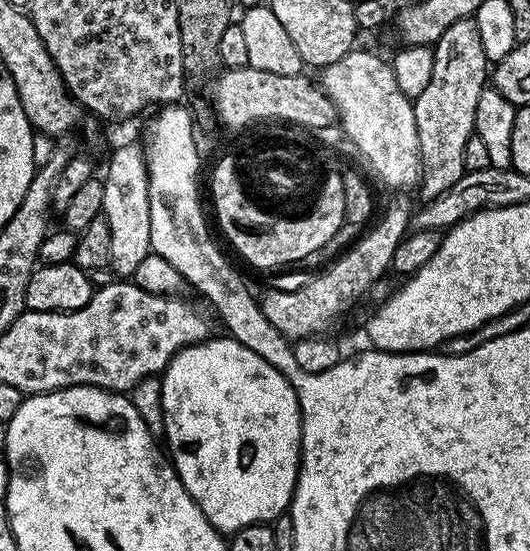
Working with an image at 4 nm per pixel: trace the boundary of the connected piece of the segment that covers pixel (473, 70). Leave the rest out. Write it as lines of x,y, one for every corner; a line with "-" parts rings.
465,19
458,23
450,23
446,31
442,31
442,39
438,39
432,49
434,55
434,71
430,83
426,83
426,91
414,98
412,110
414,111
414,123
418,131
418,143
420,144
420,189
421,202
438,199
445,191
450,191
458,179
466,171
466,139
474,136
476,128
476,112
478,111
478,95
486,87
490,77
490,62
486,51
482,51
482,38
478,36
478,27
475,20

